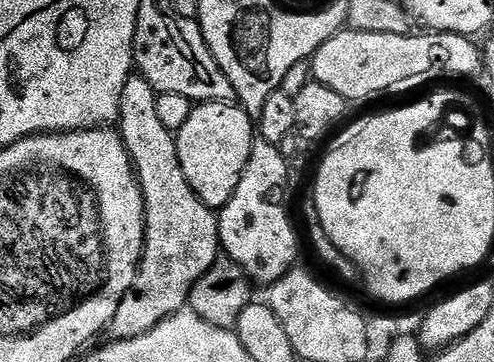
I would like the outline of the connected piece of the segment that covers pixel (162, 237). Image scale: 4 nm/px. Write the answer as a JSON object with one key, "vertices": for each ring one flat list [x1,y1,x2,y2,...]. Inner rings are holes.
{"vertices":[[133,73,128,76,126,85,122,85,120,98,120,117,118,130,120,139,126,145,132,167,136,170,136,180,142,189,144,202,144,255,140,258,140,268,134,277,134,285,122,297,118,305,118,313,114,313,110,324,111,338,133,339,142,333,150,333,162,321,189,306,192,290,198,280,214,266,221,258,222,248,219,237,219,221,217,212,206,206,200,200,198,193,190,189,190,181,186,181,186,173,182,173,182,161,178,161,176,136,158,117,157,91,139,75]]}

